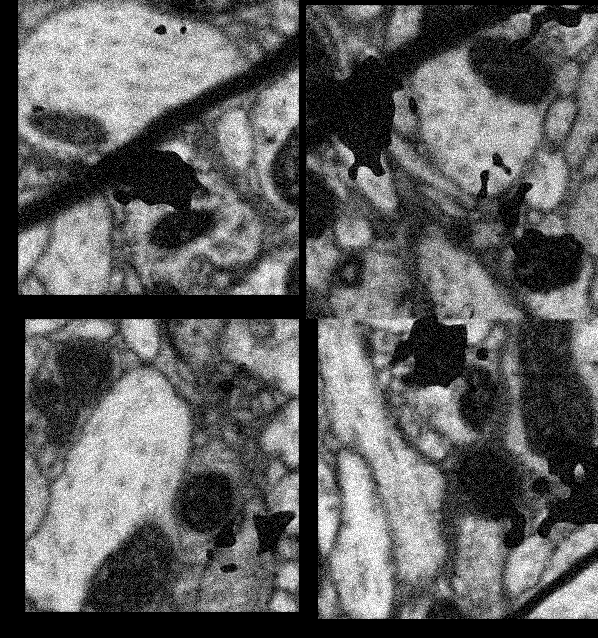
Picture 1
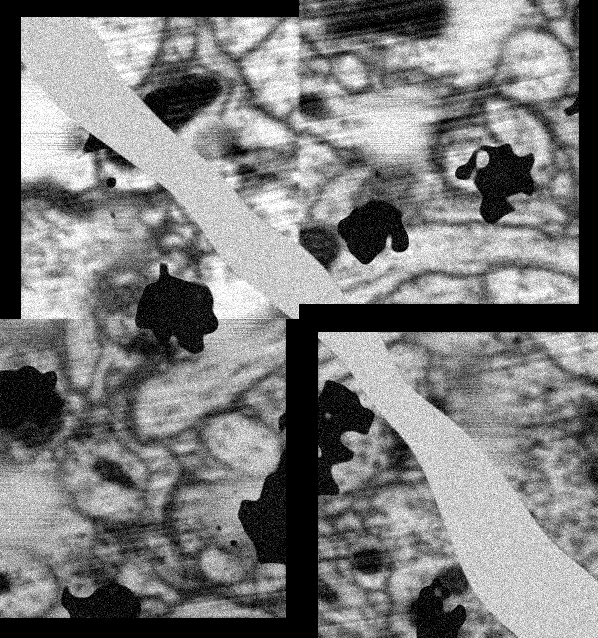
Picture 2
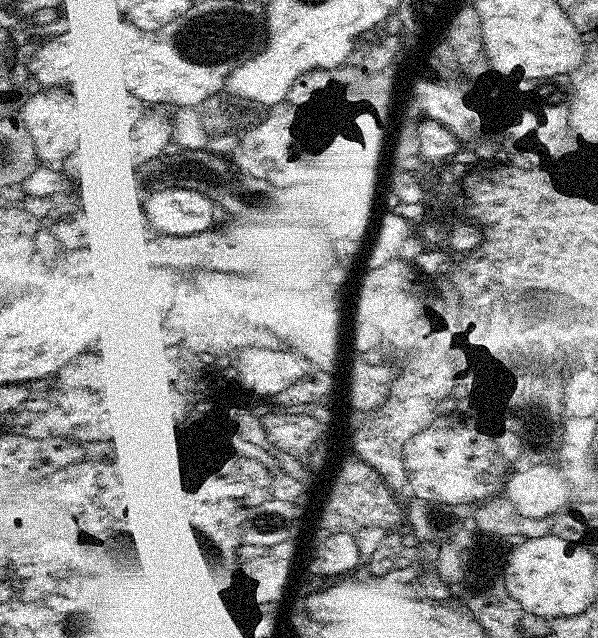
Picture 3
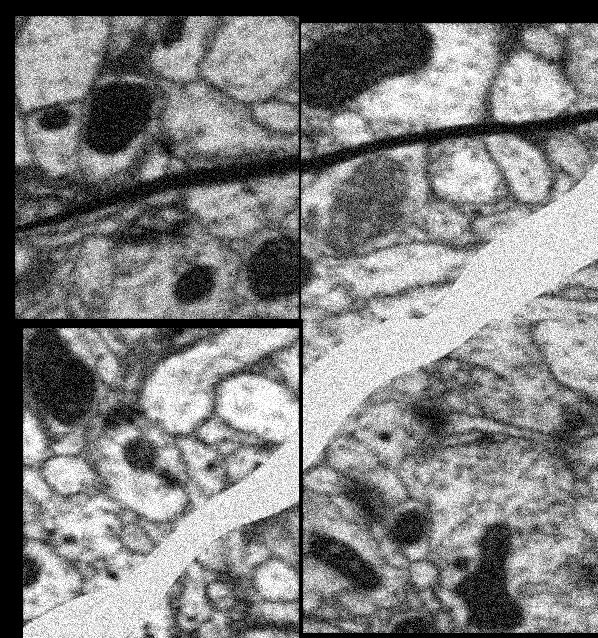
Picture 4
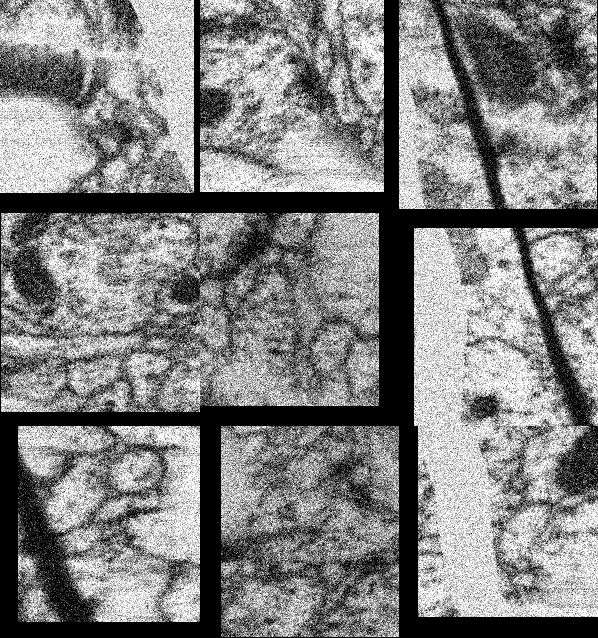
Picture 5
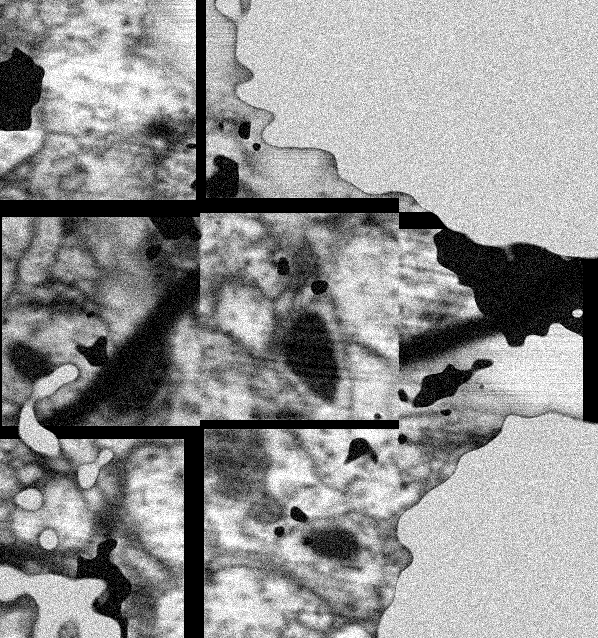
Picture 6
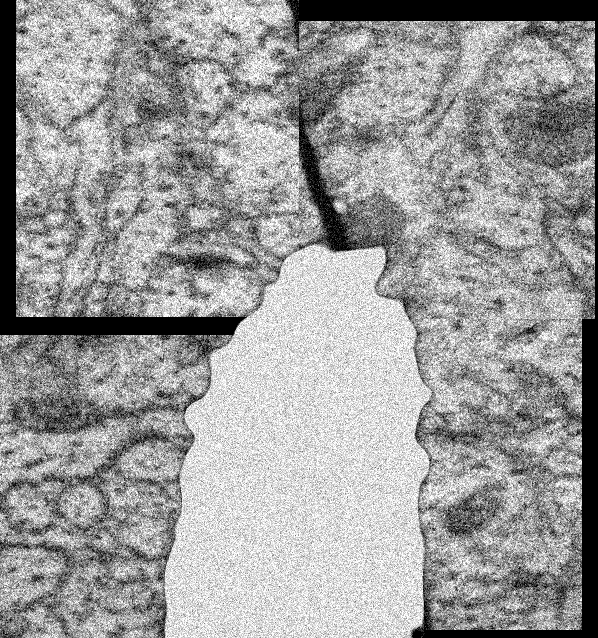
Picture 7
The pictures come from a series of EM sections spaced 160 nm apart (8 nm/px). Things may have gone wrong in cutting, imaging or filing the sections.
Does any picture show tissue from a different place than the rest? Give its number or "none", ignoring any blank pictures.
1

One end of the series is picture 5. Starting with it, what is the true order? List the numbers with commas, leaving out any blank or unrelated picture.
5, 7, 6, 4, 2, 3

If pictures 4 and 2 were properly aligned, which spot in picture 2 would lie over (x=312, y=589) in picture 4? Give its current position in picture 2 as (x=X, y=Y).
(x=260, y=580)

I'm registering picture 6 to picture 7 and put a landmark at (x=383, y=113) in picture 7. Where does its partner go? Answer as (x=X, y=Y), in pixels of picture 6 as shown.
(x=223, y=95)

